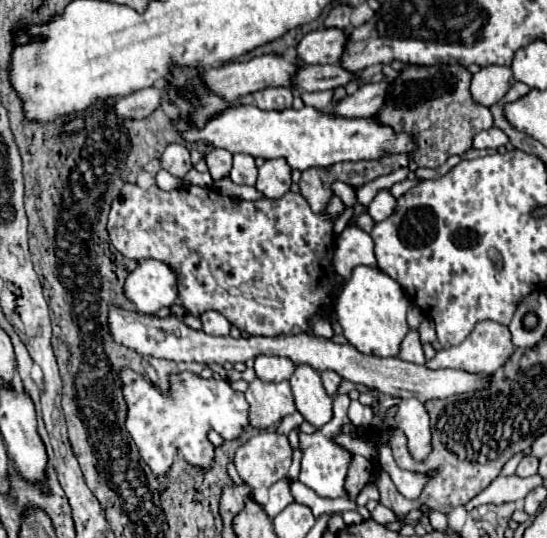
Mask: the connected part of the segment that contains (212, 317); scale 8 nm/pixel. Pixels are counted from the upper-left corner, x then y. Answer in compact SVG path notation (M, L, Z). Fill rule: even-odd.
M211 310L207 314L201 314L201 322L203 322L203 332L205 334L211 334L211 336L229 336L231 324L219 312Z

